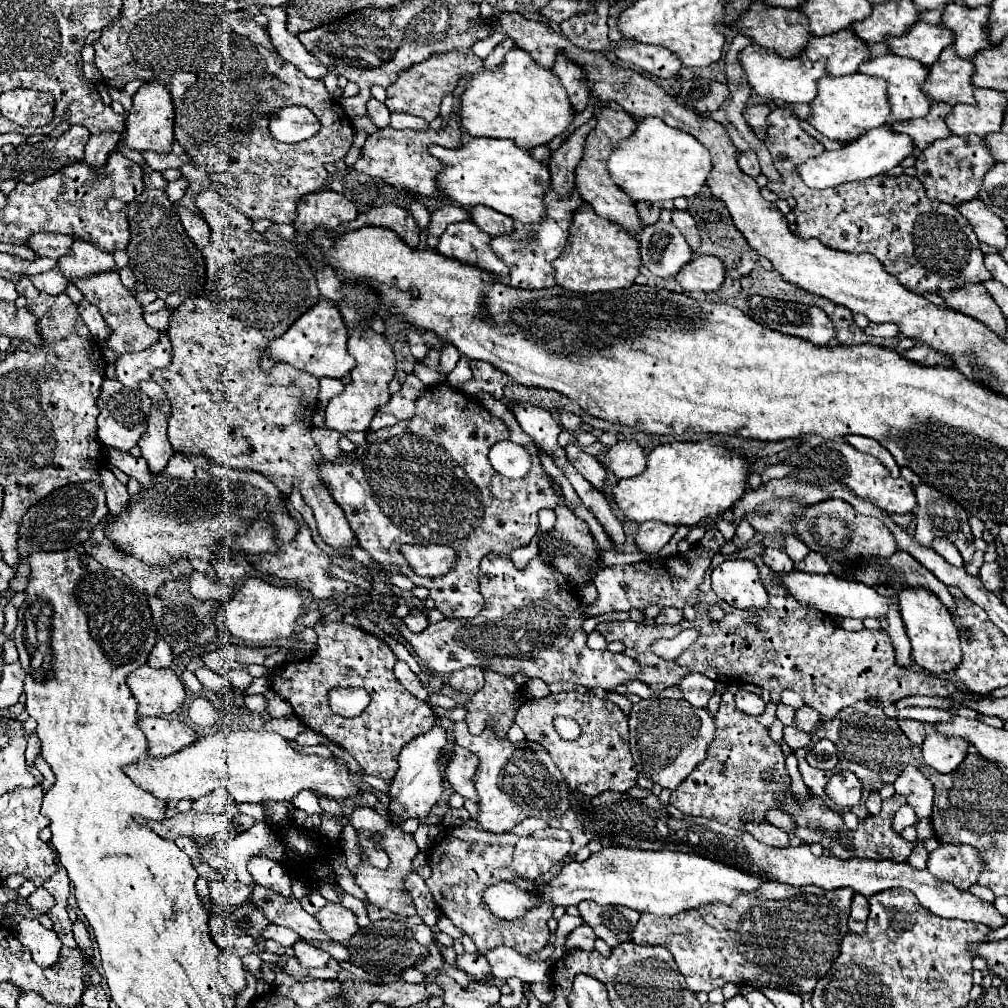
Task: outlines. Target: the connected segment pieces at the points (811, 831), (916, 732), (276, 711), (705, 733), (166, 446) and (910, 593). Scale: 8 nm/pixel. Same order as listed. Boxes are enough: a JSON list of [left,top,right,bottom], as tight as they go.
[[782,790,916,862],[898,718,924,746],[264,688,294,718],[630,698,714,790],[138,406,174,474],[898,586,962,674]]

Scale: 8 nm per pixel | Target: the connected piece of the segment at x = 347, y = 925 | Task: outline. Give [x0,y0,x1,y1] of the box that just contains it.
[314,904,358,944]

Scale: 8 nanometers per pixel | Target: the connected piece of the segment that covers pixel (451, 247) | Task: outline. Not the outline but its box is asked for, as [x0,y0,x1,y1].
[436,220,510,280]

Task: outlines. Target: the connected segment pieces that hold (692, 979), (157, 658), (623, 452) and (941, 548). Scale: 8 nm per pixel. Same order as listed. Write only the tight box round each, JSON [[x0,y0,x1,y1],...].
[[632,882,852,994],[146,640,172,668],[604,440,646,478],[932,538,964,566]]

